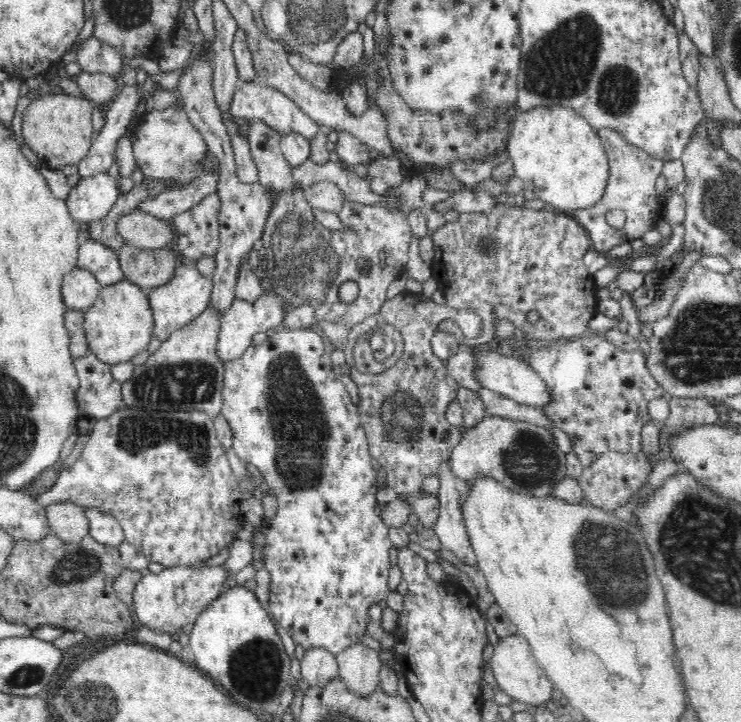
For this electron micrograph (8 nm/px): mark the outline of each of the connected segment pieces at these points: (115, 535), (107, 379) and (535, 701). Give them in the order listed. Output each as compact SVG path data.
M96 508L87 509L91 535L99 544L118 548L125 541L123 528L113 516L104 514Z
M91 351L73 360L80 386L77 407L81 416L96 420L110 416L123 405L121 382L112 374L112 365L100 360Z
M518 632L500 638L489 659L489 665L501 690L513 700L537 706L545 706L551 700L555 687L535 661L529 642Z

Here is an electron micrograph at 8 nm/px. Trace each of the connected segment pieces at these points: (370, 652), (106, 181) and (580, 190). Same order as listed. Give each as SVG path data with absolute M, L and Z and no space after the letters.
M359 640L350 642L344 650L336 652L340 677L354 692L372 692L379 680L380 657L374 648L362 645Z
M97 173L94 176L80 179L76 186L71 188L67 199L67 206L71 217L77 223L85 222L92 224L93 221L104 218L114 207L117 200L121 199L114 173Z
M544 106L520 110L511 123L507 140L506 156L512 160L515 176L524 182L524 188L534 191L544 203L560 211L572 212L594 205L600 198L604 188L604 180L608 176L608 157L596 130L581 116L569 107Z

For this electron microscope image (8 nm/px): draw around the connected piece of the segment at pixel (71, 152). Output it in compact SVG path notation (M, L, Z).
M65 93L36 98L27 102L22 112L22 133L26 145L37 154L45 166L58 169L77 164L92 143L92 111L95 105L87 99Z

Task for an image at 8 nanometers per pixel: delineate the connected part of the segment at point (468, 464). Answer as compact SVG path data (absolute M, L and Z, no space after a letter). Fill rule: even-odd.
M486 412L476 424L462 426L459 431L460 440L452 448L448 467L461 479L472 476L472 472L483 472L499 480L514 492L546 497L551 494L556 484L567 476L567 454L560 450L556 437L549 428L532 424L530 421L510 419Z

